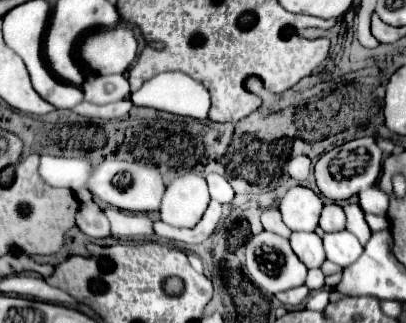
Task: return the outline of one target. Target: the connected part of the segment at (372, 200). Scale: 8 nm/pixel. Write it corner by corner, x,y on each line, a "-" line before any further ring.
377,184
369,186
367,190
359,192
359,204
363,208
363,212
367,214
377,214
377,216
387,216
387,208
389,208
389,194
383,192

